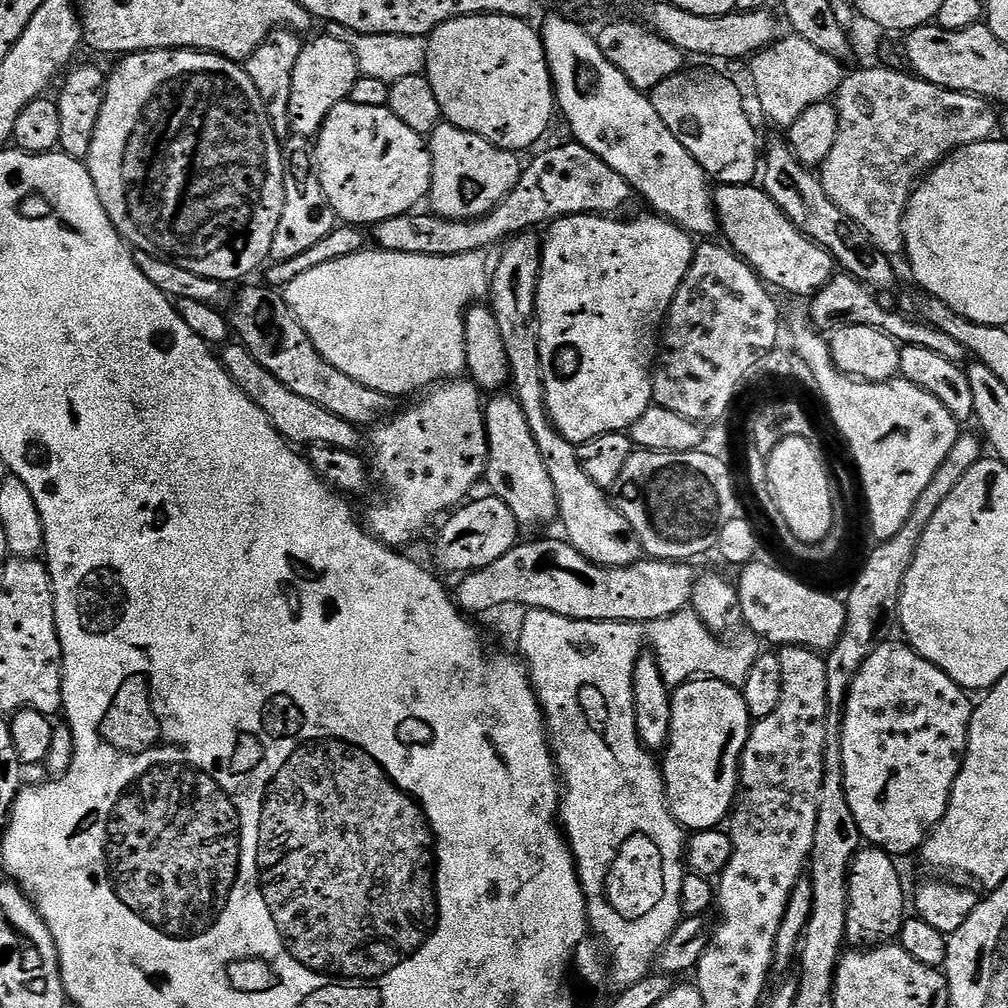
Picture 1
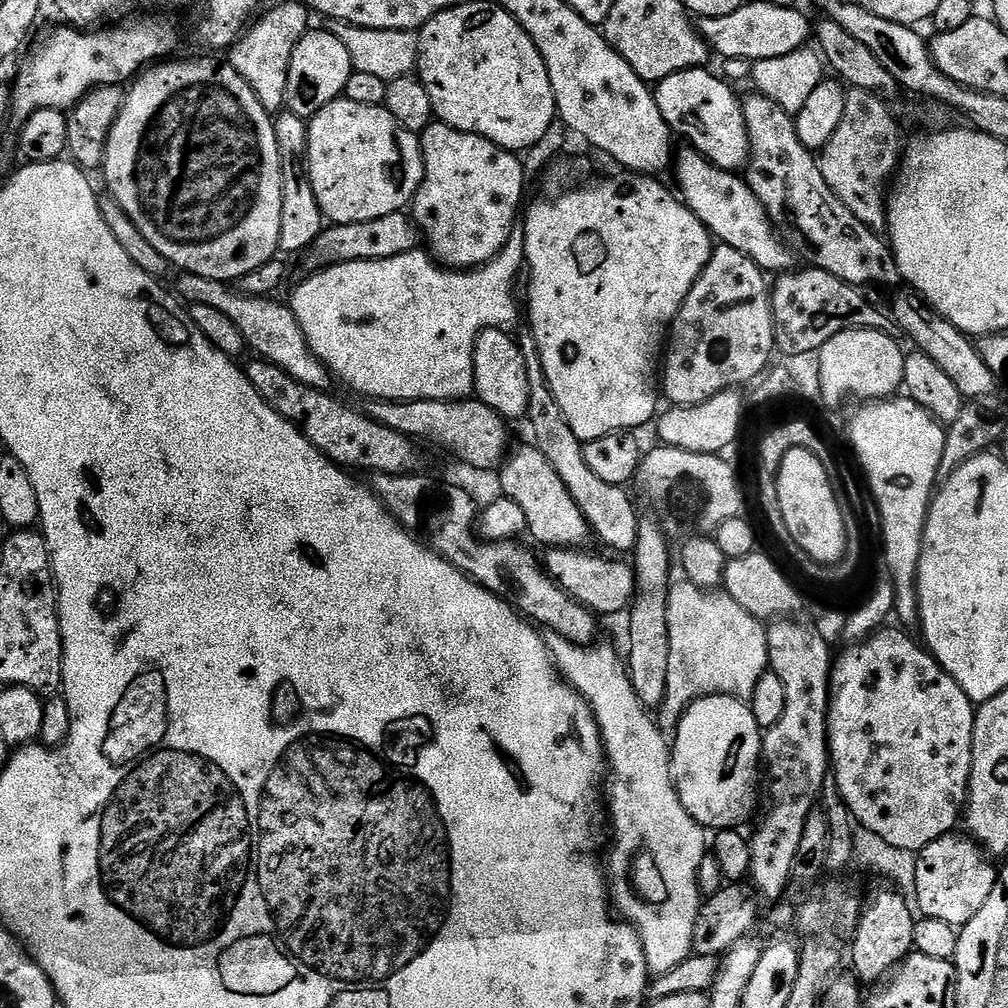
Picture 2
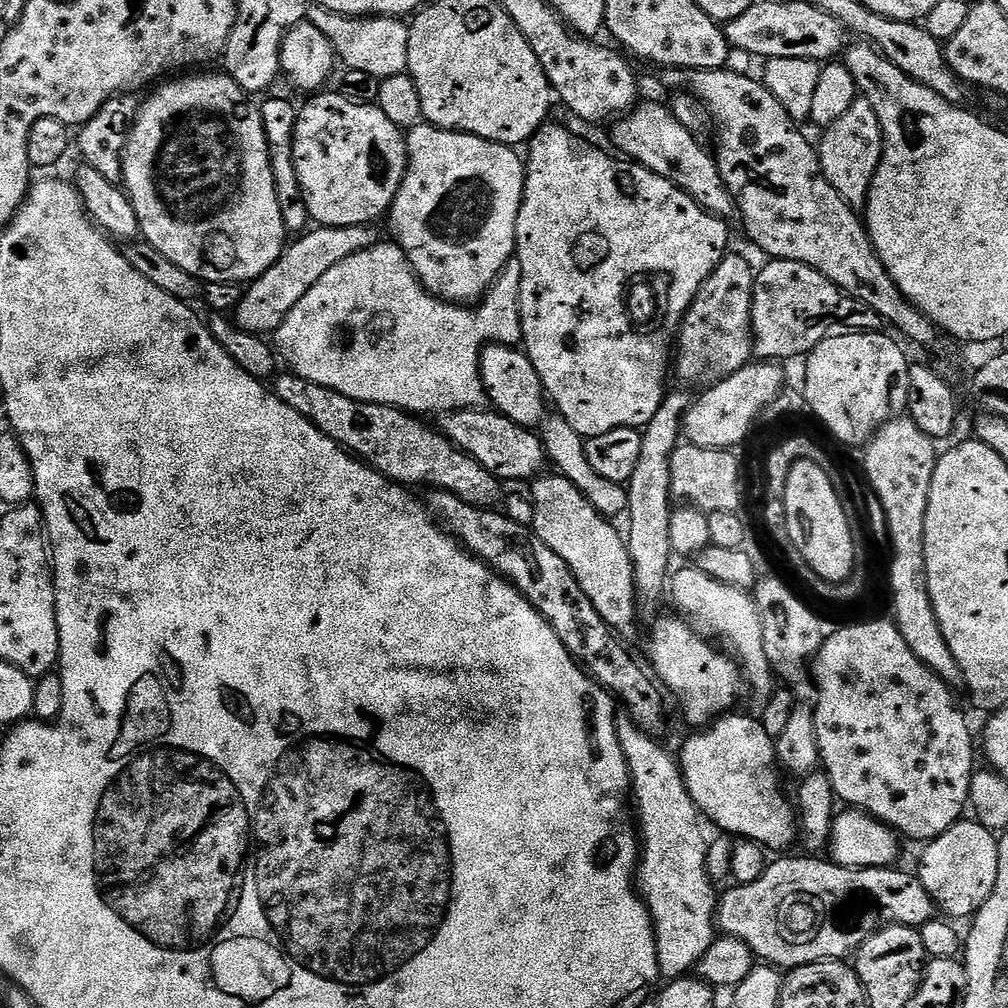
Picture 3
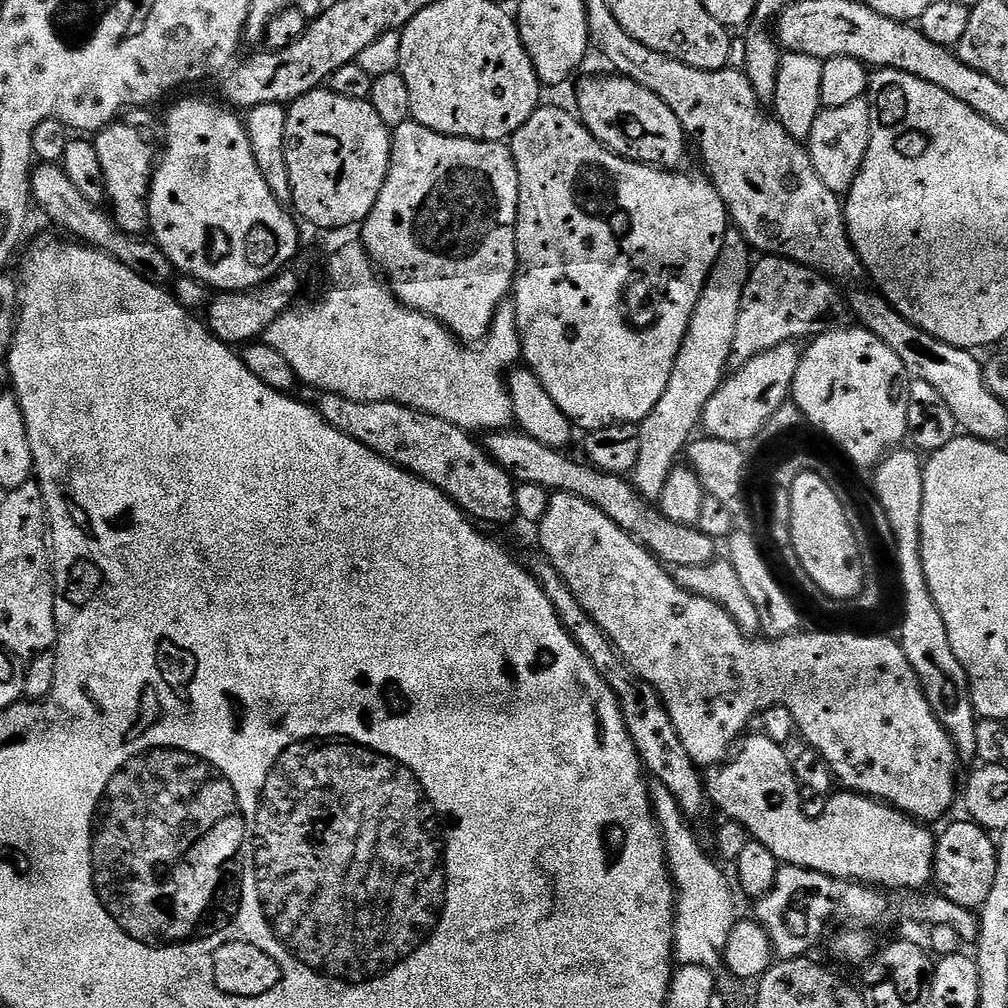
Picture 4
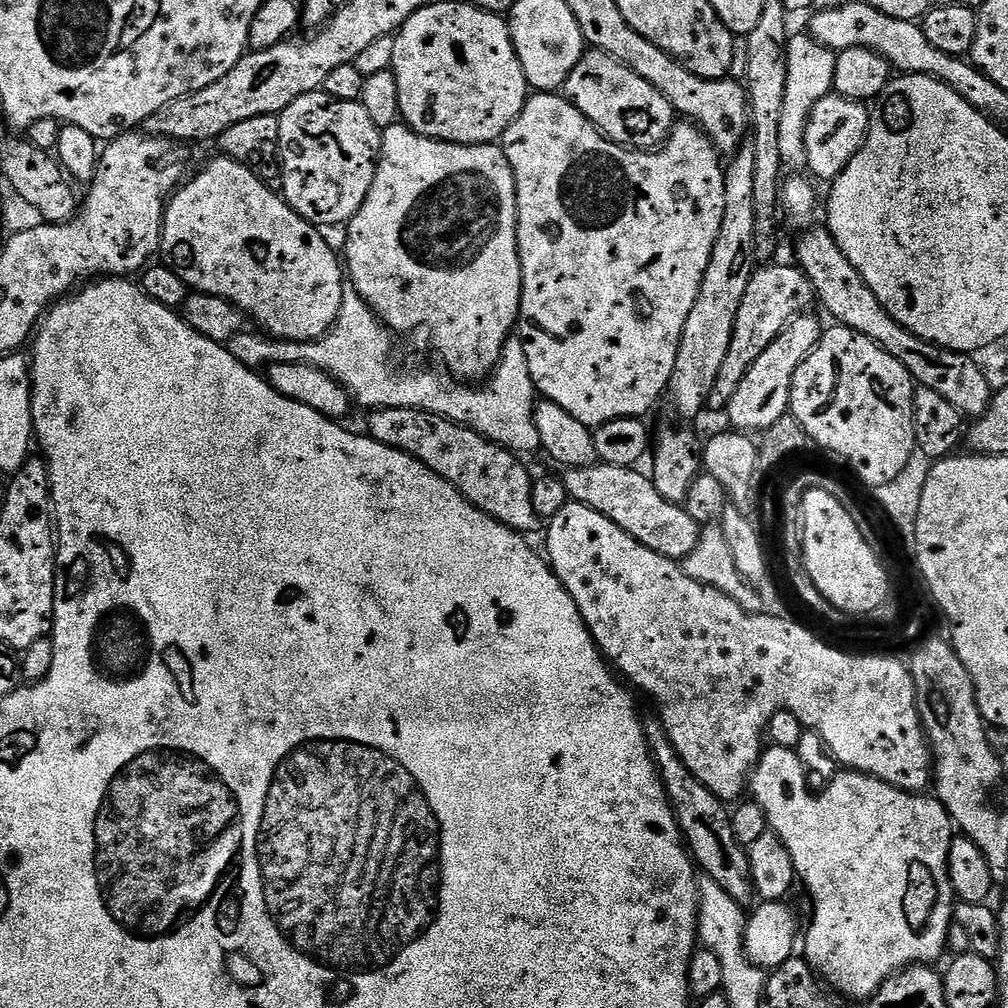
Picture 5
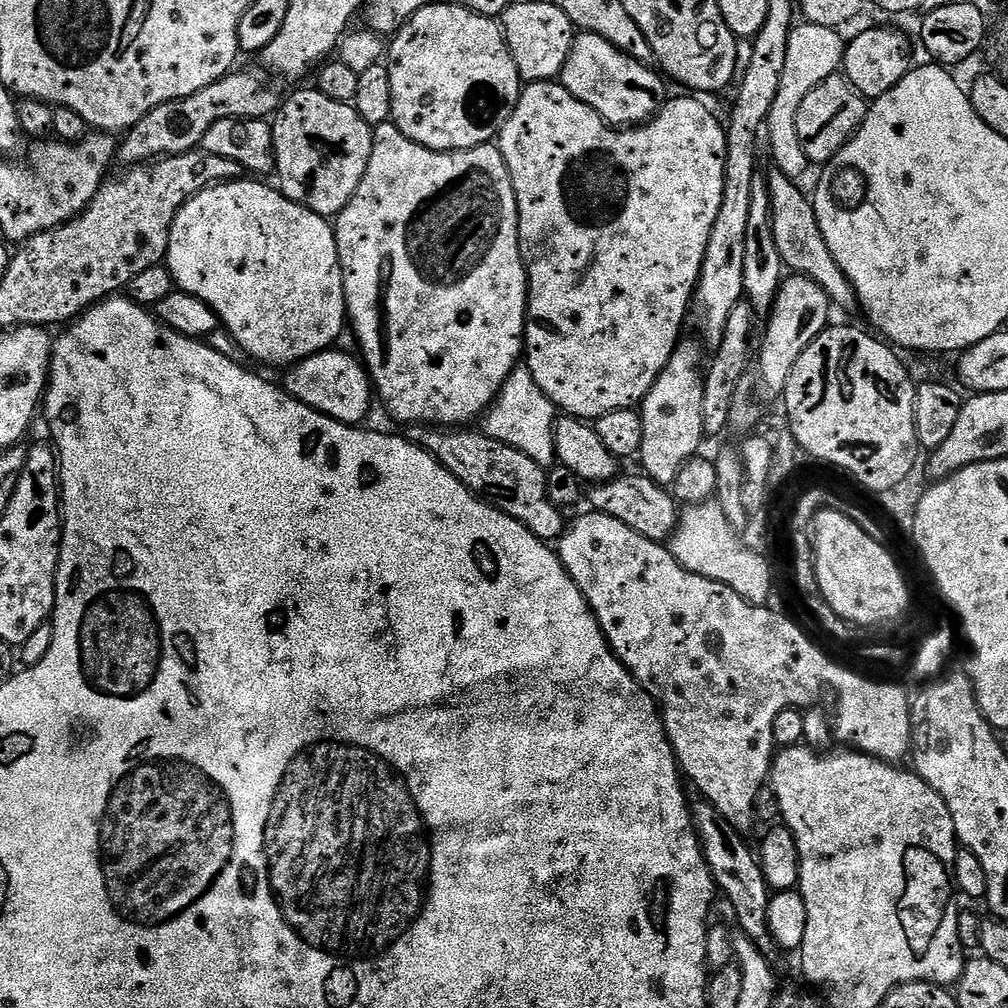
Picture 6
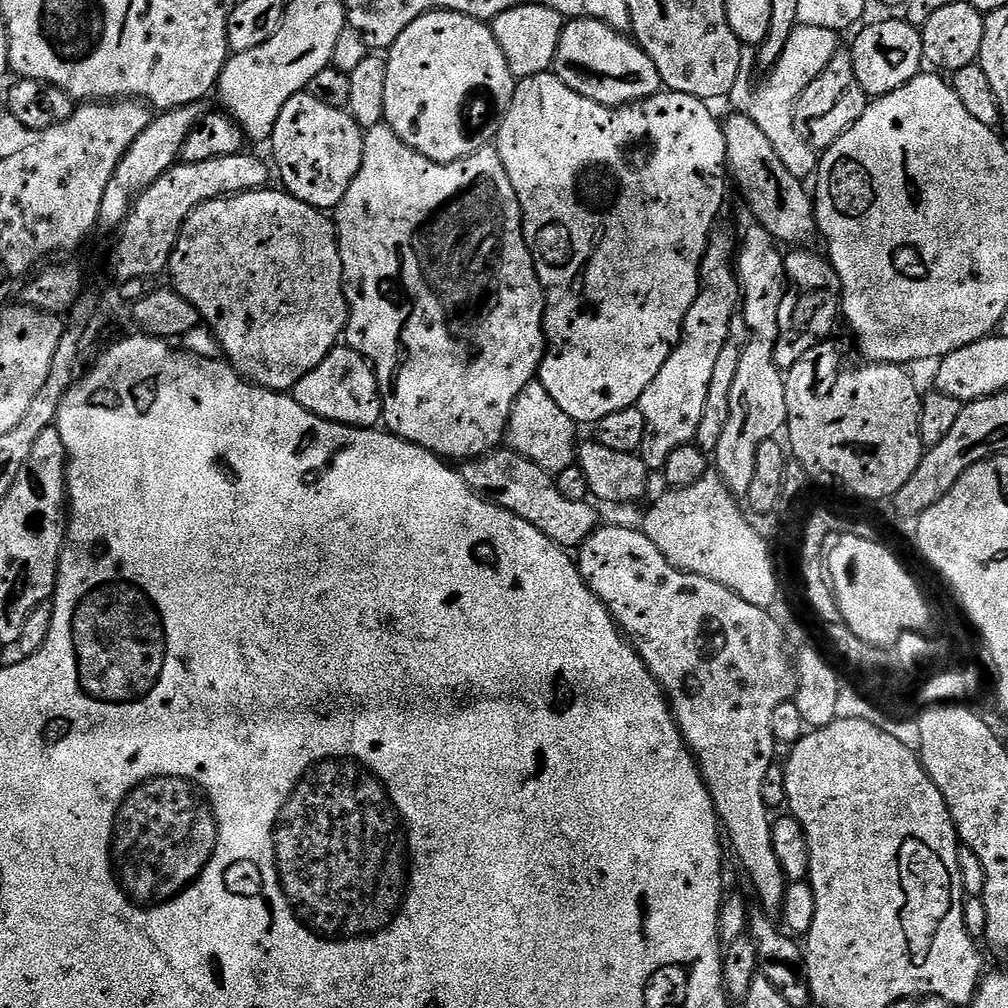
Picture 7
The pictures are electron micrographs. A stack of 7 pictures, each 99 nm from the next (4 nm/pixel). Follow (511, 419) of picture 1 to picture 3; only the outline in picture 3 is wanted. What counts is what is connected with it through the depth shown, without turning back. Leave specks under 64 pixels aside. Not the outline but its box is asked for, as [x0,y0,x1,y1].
[530,474,638,630]

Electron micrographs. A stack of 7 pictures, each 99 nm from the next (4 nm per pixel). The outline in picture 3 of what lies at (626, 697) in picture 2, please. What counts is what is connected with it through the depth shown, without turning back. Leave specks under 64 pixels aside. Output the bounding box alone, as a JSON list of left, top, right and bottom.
[618,718,718,982]

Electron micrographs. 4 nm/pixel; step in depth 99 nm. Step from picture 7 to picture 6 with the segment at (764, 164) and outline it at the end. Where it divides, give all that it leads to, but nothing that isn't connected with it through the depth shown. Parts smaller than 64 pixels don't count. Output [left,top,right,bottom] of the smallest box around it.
[767,171,856,308]

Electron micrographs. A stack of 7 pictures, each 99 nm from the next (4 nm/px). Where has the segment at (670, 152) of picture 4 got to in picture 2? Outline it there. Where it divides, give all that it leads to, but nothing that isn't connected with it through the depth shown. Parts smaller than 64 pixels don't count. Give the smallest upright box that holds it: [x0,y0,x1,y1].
[674,146,794,274]

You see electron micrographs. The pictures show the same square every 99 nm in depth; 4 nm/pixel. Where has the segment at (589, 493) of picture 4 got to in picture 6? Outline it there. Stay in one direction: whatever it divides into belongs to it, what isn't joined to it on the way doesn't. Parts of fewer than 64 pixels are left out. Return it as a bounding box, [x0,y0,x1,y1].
[586,474,678,542]

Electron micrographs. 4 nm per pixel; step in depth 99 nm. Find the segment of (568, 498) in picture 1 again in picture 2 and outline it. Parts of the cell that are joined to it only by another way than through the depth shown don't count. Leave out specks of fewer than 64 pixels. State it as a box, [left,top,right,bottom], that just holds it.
[518,334,641,553]

